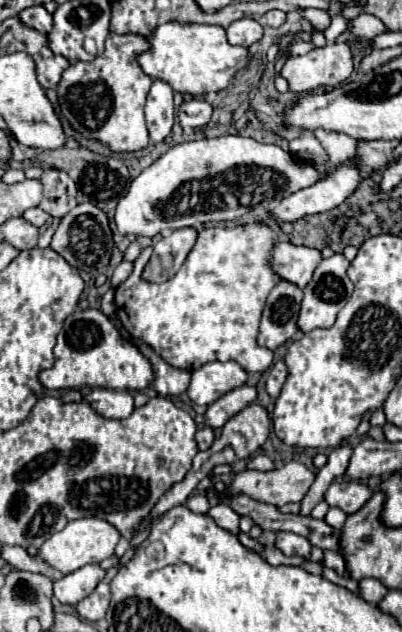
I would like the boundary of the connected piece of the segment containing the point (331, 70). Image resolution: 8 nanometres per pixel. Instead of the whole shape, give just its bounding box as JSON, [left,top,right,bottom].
[280,43,354,93]

